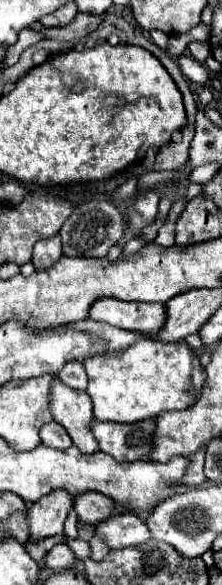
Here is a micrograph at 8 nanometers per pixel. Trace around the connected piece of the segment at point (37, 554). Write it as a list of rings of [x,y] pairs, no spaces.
[[[54,535],[54,537],[44,537],[44,539],[38,539],[38,541],[26,541],[24,543],[24,547],[26,547],[26,551],[30,553],[30,557],[44,569],[44,565],[42,565],[42,559],[44,559],[44,555],[56,545],[56,543],[66,543],[66,535]]]

